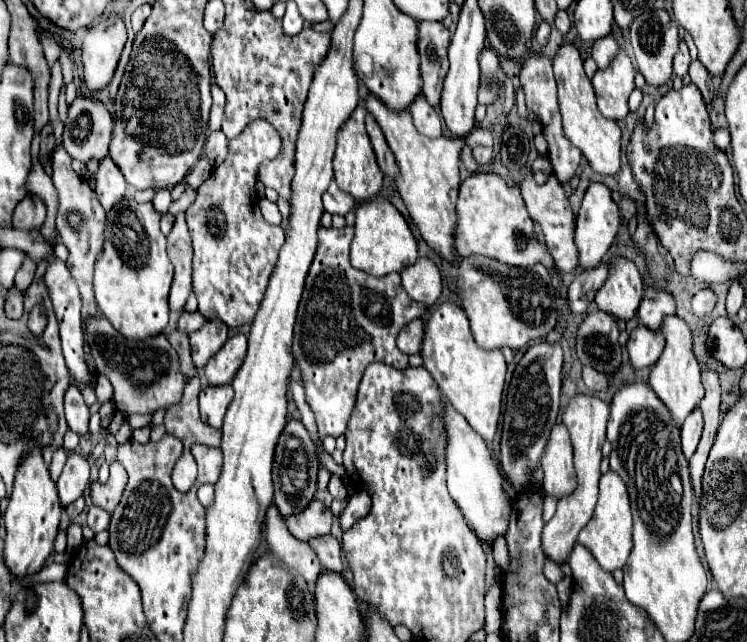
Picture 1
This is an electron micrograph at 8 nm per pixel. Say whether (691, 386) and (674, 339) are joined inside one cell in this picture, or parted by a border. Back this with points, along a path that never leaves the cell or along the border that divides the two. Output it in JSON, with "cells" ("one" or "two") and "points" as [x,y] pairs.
{"cells":"one","points":[[689,383]]}

